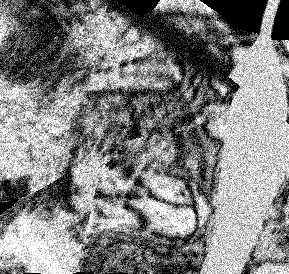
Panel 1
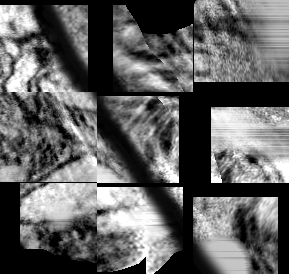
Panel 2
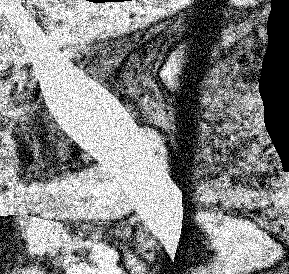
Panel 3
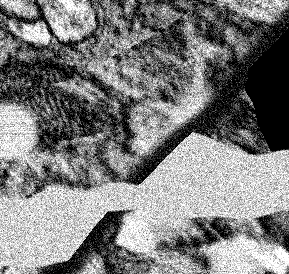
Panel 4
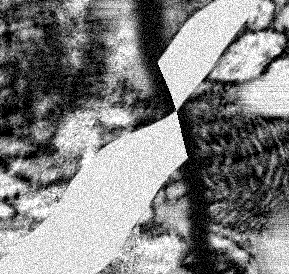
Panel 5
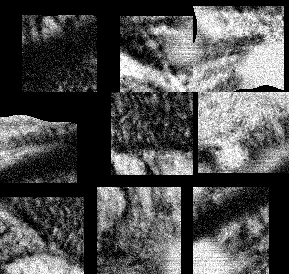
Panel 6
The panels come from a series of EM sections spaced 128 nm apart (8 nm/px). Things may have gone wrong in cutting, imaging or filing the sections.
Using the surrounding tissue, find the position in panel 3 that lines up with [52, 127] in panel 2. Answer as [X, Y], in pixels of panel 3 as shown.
[244, 183]

